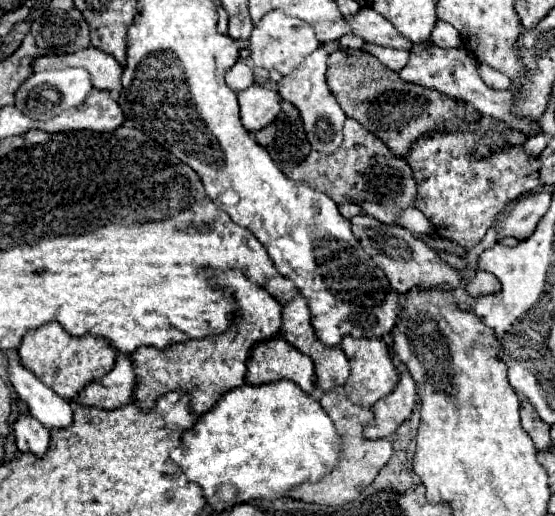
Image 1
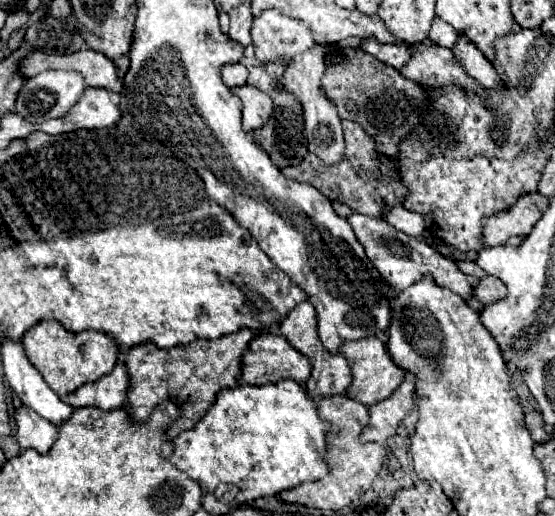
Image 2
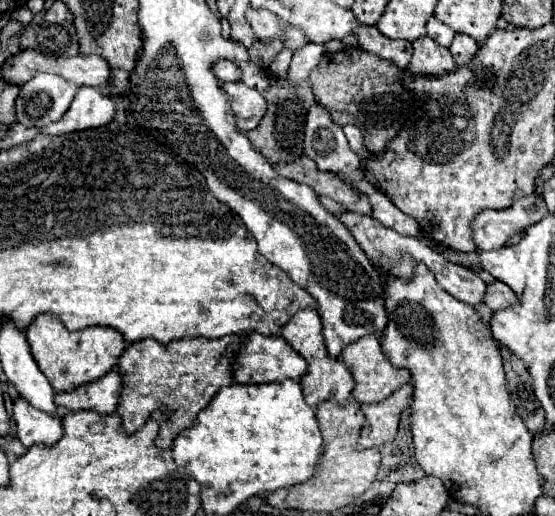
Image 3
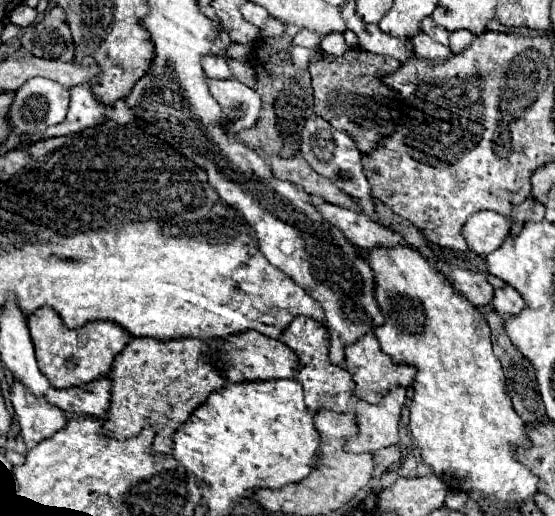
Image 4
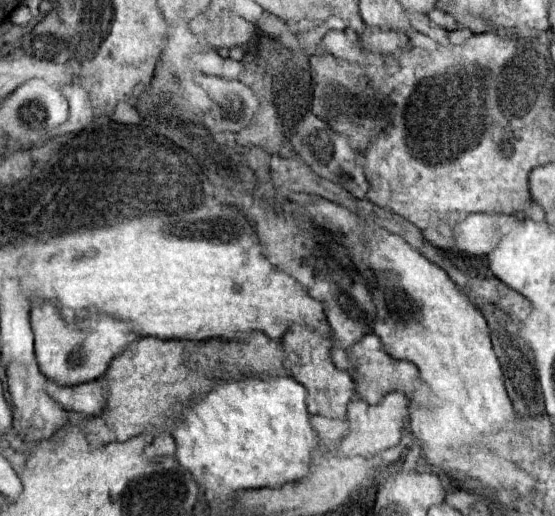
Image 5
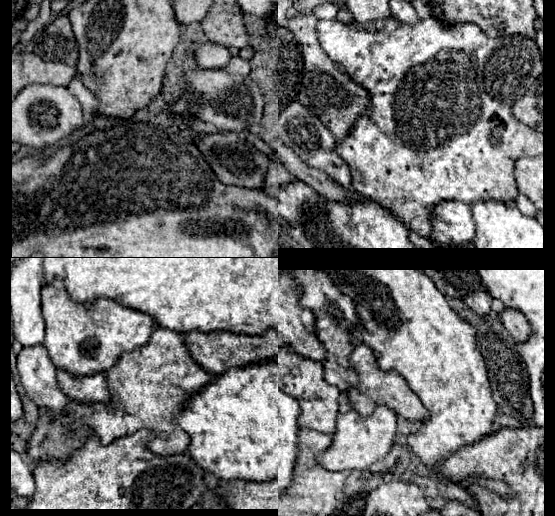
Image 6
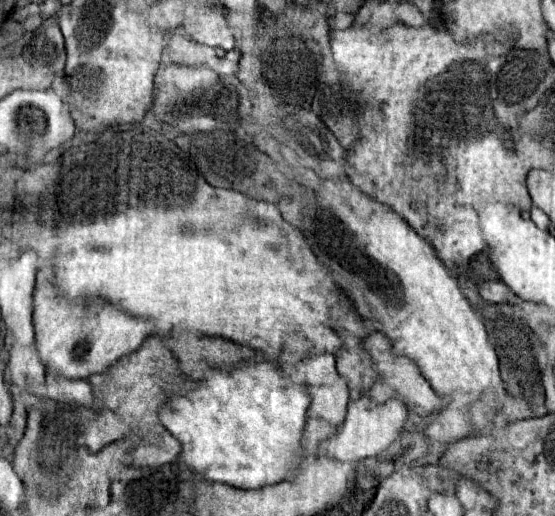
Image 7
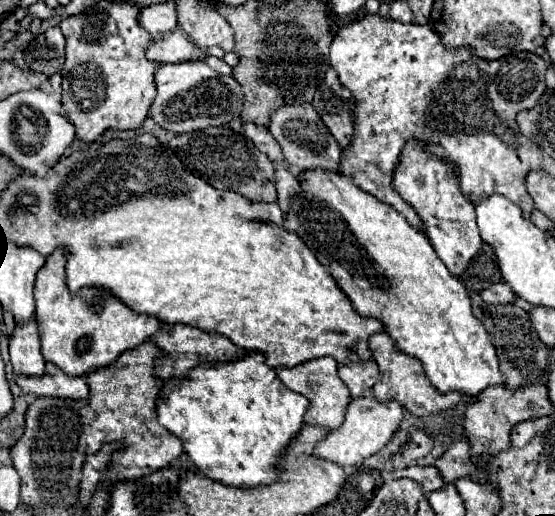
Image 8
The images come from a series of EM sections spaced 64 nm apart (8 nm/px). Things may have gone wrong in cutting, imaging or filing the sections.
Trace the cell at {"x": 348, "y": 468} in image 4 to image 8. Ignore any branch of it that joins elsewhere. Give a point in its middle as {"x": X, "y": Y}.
{"x": 310, "y": 483}

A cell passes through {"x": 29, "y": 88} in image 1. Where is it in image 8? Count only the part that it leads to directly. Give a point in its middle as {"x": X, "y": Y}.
{"x": 33, "y": 130}

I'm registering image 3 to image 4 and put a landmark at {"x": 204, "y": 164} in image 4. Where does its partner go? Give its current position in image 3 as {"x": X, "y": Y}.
{"x": 204, "y": 164}

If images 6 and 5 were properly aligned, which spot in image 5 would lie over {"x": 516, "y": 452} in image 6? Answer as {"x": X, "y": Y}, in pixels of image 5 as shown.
{"x": 527, "y": 440}

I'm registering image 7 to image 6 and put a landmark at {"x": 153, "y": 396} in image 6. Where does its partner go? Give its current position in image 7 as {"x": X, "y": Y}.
{"x": 143, "y": 403}

